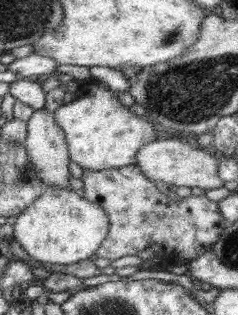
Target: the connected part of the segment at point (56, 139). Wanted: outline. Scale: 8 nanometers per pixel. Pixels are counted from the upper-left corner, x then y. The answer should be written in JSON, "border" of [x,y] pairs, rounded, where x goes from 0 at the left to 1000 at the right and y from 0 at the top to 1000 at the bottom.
{"border":[[[185,346],[143,349],[101,451],[160,559],[197,590],[303,600],[286,578],[303,552],[290,537],[290,457],[273,413],[239,394],[218,359]]]}

